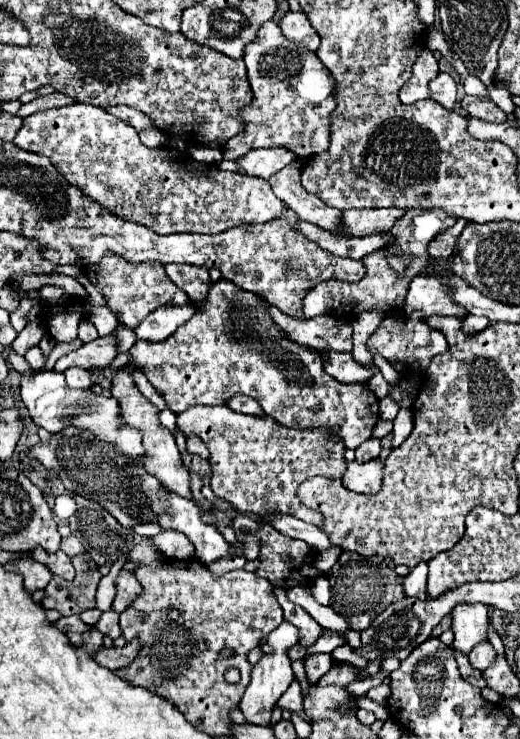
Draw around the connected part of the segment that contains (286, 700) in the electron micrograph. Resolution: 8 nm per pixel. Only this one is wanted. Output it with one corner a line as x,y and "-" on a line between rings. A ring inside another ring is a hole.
293,681
287,689
287,693
281,697
281,701
277,701
277,705
281,709
289,709
289,711
303,711
303,695
299,689
299,683

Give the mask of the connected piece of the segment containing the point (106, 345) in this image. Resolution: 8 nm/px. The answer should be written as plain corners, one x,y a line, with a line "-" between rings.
111,335
99,337
95,341
83,343
77,351
71,351
71,353
63,355
55,363
53,371
63,373
71,365
79,365
83,369
89,369
89,367
105,367
105,365
109,365
115,359
115,355
117,355
117,351
115,351
115,339

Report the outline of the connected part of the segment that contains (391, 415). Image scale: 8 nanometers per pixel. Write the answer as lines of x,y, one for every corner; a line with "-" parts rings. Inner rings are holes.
383,397
381,401
379,401
379,413
381,413
381,419
395,419
395,415
397,415
397,411
399,411
399,405
391,399
391,397

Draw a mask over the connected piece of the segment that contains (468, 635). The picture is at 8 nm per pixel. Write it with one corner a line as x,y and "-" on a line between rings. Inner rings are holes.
471,603
471,605
457,605
453,609
453,649
467,653
479,645
481,641
487,641
487,627
489,627
489,617
487,617
487,605
481,603

